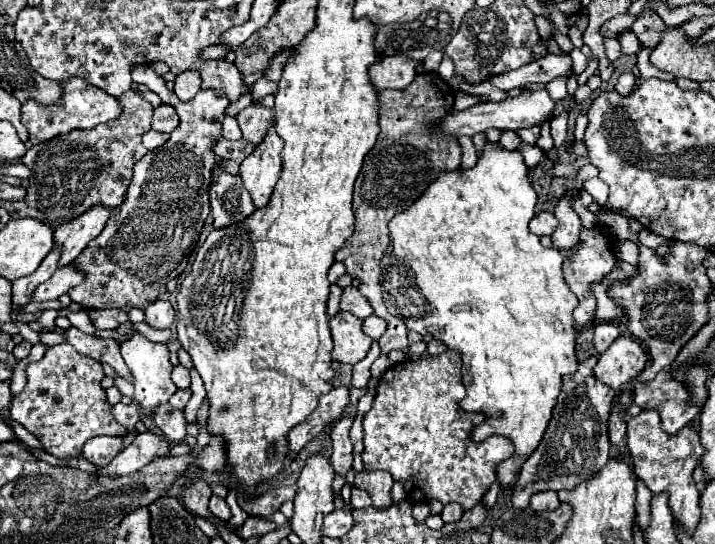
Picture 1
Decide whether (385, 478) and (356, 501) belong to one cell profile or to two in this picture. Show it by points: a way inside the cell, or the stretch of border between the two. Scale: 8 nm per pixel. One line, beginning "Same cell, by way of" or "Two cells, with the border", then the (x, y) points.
Two cells, with the border (355, 486), (369, 493), (372, 499), (372, 506)

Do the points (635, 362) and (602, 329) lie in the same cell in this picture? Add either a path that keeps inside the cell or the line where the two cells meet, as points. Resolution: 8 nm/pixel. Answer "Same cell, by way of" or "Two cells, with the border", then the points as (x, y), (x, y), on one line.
Two cells, with the border (601, 354), (603, 354), (610, 346), (612, 346), (612, 344), (614, 344), (614, 342), (616, 342), (616, 340), (618, 340), (618, 338), (622, 335)

